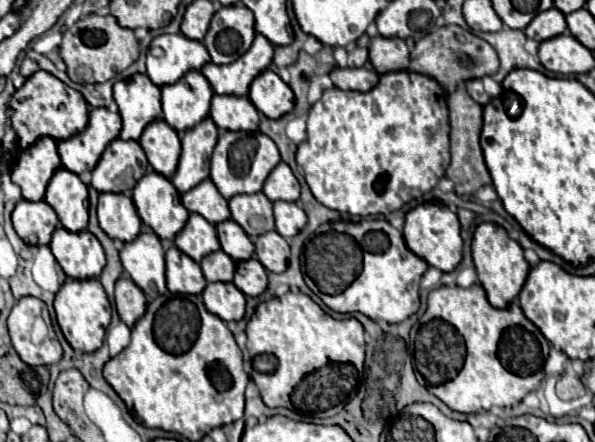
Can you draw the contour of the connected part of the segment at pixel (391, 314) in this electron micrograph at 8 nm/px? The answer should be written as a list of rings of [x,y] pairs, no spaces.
[[[361,220],[361,222],[357,222],[357,224],[353,224],[353,222],[327,223],[321,225],[317,229],[316,234],[330,232],[332,231],[332,226],[335,230],[339,230],[339,232],[345,232],[345,234],[353,236],[353,238],[361,244],[363,254],[365,254],[365,256],[363,256],[363,258],[365,258],[365,262],[363,262],[363,272],[361,272],[361,276],[359,276],[345,292],[341,292],[341,294],[337,294],[337,296],[327,296],[327,294],[322,293],[313,280],[307,276],[305,272],[304,255],[302,255],[301,269],[307,286],[318,295],[333,312],[339,312],[339,314],[361,312],[361,314],[365,314],[365,316],[371,318],[371,320],[385,320],[385,322],[389,322],[389,324],[399,324],[399,322],[407,320],[409,316],[413,316],[413,314],[419,310],[419,280],[421,280],[421,276],[425,274],[425,270],[427,270],[429,266],[427,266],[425,260],[421,260],[419,256],[415,256],[415,254],[405,246],[403,234],[401,234],[399,230],[395,230],[387,220]]]

